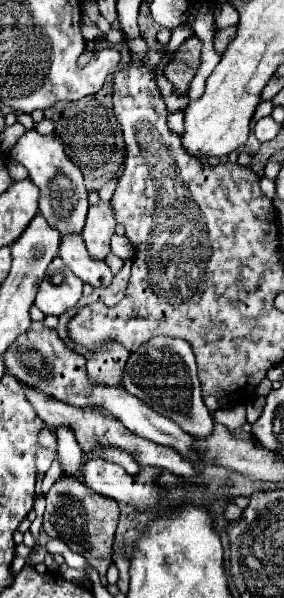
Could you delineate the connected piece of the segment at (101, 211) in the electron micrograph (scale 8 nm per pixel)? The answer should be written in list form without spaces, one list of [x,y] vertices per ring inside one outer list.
[[[107,202],[89,206],[87,222],[83,226],[83,240],[93,260],[105,260],[111,254],[109,240],[115,234],[115,226],[117,224],[115,224],[111,206]]]

